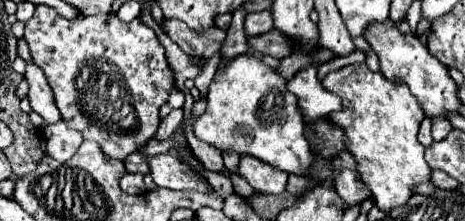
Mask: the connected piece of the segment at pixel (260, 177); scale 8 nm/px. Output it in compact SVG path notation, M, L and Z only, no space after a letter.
M242 158L238 174L244 176L254 190L266 194L282 194L288 184L286 172L276 170L274 166L268 166L258 158Z

